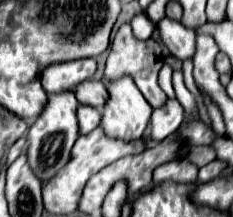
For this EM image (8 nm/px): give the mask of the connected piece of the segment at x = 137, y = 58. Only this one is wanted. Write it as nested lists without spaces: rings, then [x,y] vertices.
[[[122,24],[114,36],[112,46],[110,46],[110,56],[106,62],[106,80],[120,78],[124,74],[132,74],[136,86],[140,88],[144,98],[150,102],[150,106],[160,108],[166,102],[166,94],[158,86],[158,70],[162,68],[162,64],[164,64],[164,58],[162,58],[160,46],[154,40],[136,40],[130,24]]]

